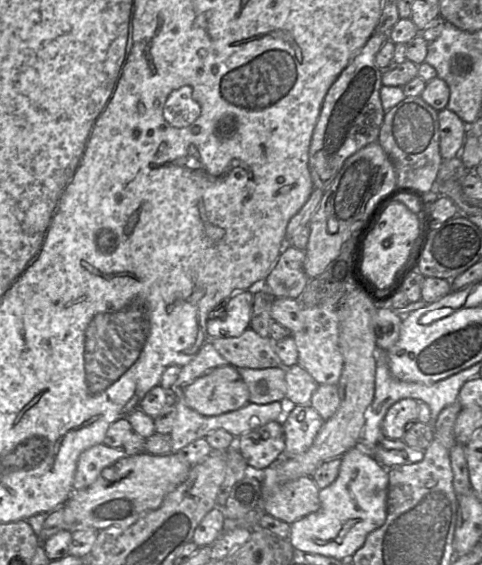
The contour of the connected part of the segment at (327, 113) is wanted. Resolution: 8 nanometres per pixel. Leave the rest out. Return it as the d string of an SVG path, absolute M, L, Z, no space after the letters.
M374 32L324 98L309 148L309 170L315 188L325 191L348 157L378 141L386 111L380 98L383 71L376 64L375 57L387 40L388 34Z

